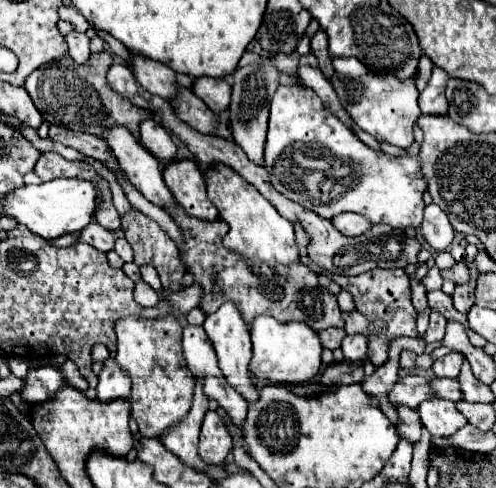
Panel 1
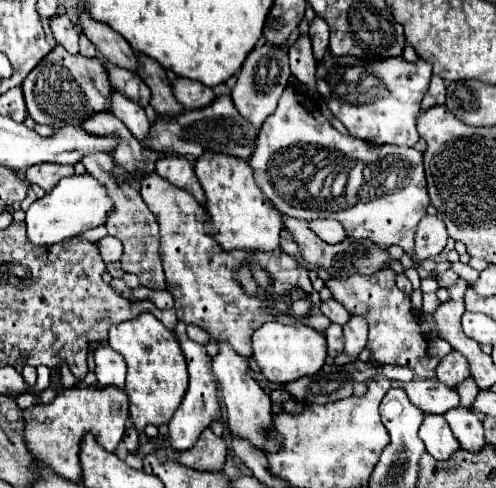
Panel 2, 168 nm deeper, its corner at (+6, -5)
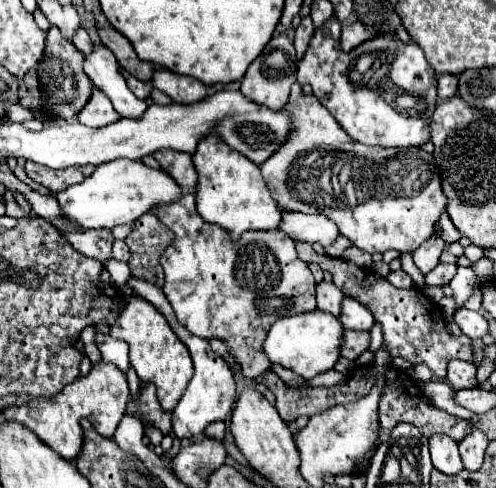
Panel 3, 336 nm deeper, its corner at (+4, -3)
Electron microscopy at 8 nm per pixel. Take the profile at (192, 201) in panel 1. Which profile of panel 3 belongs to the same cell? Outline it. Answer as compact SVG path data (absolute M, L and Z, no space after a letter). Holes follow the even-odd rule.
M159 150L153 154L161 168L175 178L175 182L185 190L193 192L197 186L197 170L191 162L191 154L177 150Z

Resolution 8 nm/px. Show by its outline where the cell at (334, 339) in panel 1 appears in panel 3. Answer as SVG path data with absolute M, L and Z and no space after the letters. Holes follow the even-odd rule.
M345 330L345 344L341 348L341 354L347 360L357 360L369 348L369 342L371 342L369 332L351 332L351 330Z

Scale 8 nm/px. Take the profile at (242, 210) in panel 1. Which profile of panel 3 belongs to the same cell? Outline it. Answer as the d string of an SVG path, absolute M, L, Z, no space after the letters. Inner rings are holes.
M205 136L193 154L193 164L197 168L197 212L205 222L219 224L225 228L233 240L237 240L247 230L277 230L281 224L281 210L271 198L267 184L261 176L257 164L247 160L241 152L235 152L219 140L219 136Z

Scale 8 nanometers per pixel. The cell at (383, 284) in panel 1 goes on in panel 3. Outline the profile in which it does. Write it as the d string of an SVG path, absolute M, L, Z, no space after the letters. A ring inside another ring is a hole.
M299 242L297 244L297 254L299 258L307 264L319 264L323 270L331 272L335 286L359 300L361 304L365 304L375 320L383 326L383 336L387 342L387 350L391 356L401 356L405 360L409 360L411 364L425 364L429 366L437 378L445 378L447 376L447 364L457 358L457 360L465 360L465 362L473 362L473 344L471 338L467 336L451 336L443 318L443 312L439 312L435 308L435 304L421 292L421 290L399 290L395 286L391 286L385 278L377 278L367 270L361 270L341 258L331 258L331 256L319 256L313 252L311 244Z

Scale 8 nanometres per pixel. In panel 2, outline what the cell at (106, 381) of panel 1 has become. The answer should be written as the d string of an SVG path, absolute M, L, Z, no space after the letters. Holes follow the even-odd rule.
M109 346L95 350L95 376L97 388L125 388L125 360Z

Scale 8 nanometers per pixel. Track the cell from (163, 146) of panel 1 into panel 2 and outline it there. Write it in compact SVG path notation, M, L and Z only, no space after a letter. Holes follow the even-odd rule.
M113 92L113 110L111 112L129 128L129 132L139 142L147 140L151 124L149 124L147 116L145 116L145 110L139 104L135 104L133 100L129 100L129 98Z

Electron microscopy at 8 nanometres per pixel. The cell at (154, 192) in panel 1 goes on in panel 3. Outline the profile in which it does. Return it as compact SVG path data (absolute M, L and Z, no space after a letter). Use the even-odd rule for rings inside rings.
M93 88L91 100L87 100L83 110L77 114L77 120L85 126L91 126L91 128L107 126L107 124L111 124L113 120L119 120L119 118L121 116L115 112L111 100L107 96L103 96L103 92L99 92L97 88Z

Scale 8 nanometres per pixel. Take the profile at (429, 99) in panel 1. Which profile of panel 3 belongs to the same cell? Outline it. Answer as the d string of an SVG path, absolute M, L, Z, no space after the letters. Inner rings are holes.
M453 74L439 76L439 102L451 98L457 92L457 84L459 84L459 78Z

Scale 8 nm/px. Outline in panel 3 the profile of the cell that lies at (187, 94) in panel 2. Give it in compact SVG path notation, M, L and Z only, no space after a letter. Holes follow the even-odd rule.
M157 70L153 76L153 86L179 104L193 104L207 96L207 88L203 82L191 76L175 74L171 70Z

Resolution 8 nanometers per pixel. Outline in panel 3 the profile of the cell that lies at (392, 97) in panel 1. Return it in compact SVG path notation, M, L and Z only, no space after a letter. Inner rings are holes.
M331 16L327 24L315 30L311 36L311 44L305 56L299 60L297 68L297 82L309 84L317 100L337 118L337 122L347 130L353 140L359 140L367 146L383 146L383 148L411 148L423 146L431 140L431 118L437 106L437 76L435 70L425 60L423 50L415 44L403 44L395 34L391 36L375 36L375 40L367 40L359 44L359 48L351 52L343 52L339 44L341 24L337 16ZM357 56L365 58L371 56L371 66L361 74L357 70Z

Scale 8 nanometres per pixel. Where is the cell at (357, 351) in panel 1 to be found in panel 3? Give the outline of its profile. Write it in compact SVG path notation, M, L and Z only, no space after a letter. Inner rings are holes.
M349 296L343 298L339 320L347 330L371 330L375 324L371 312L367 312L359 300L351 300Z

